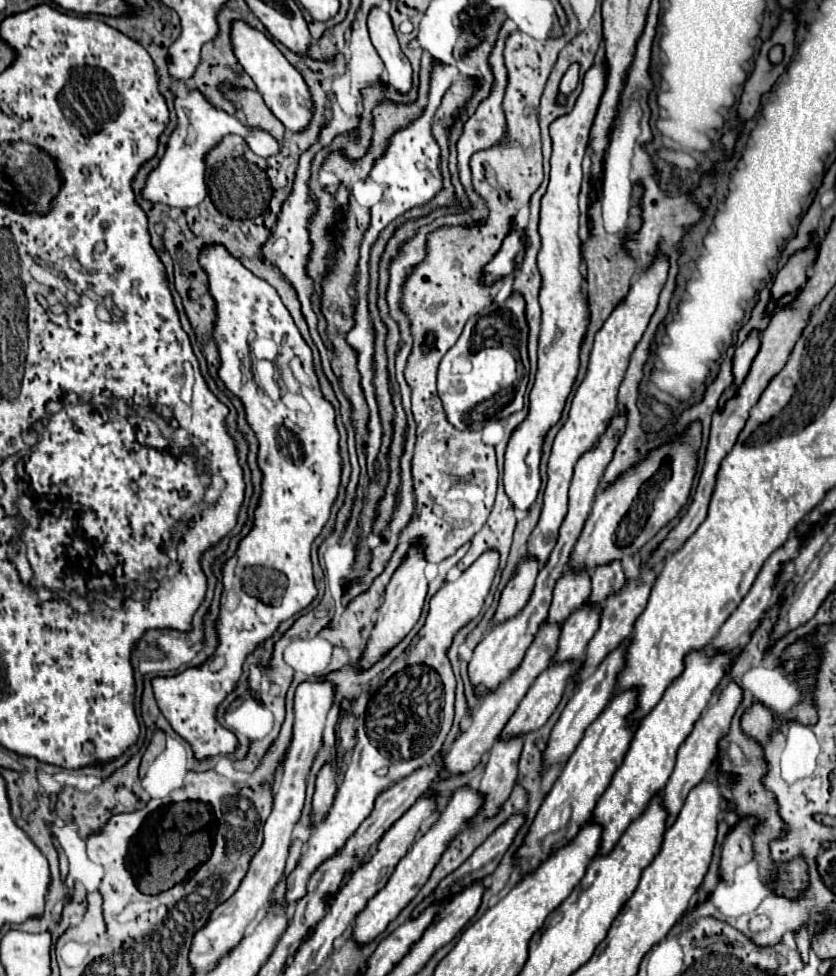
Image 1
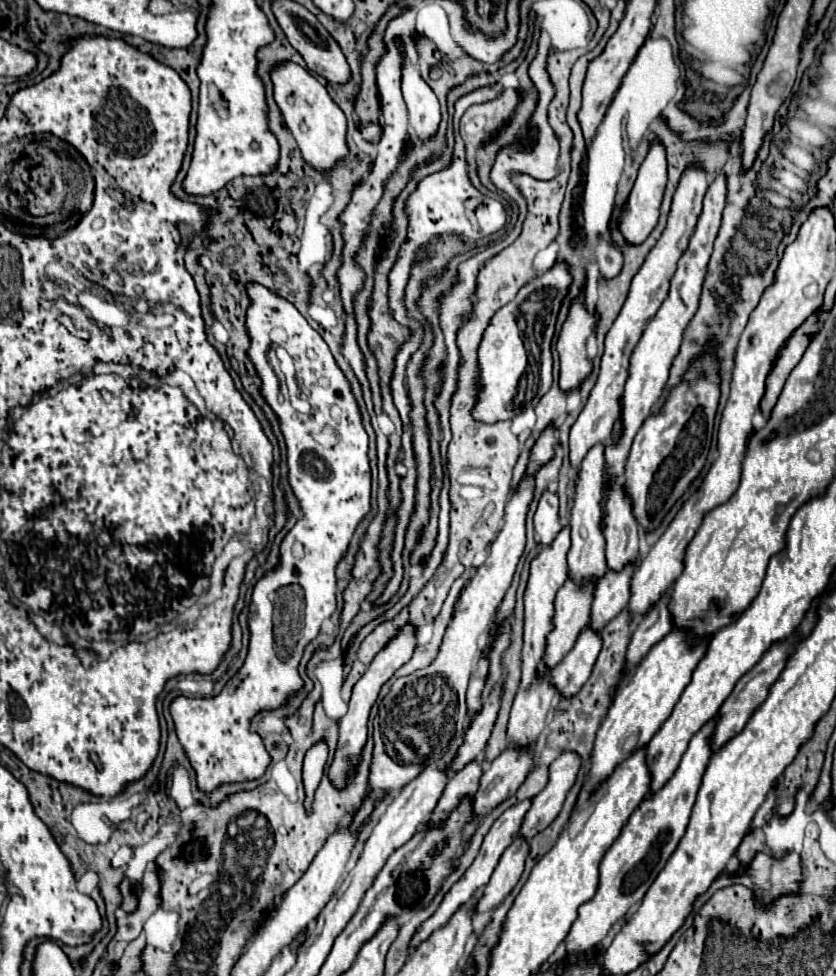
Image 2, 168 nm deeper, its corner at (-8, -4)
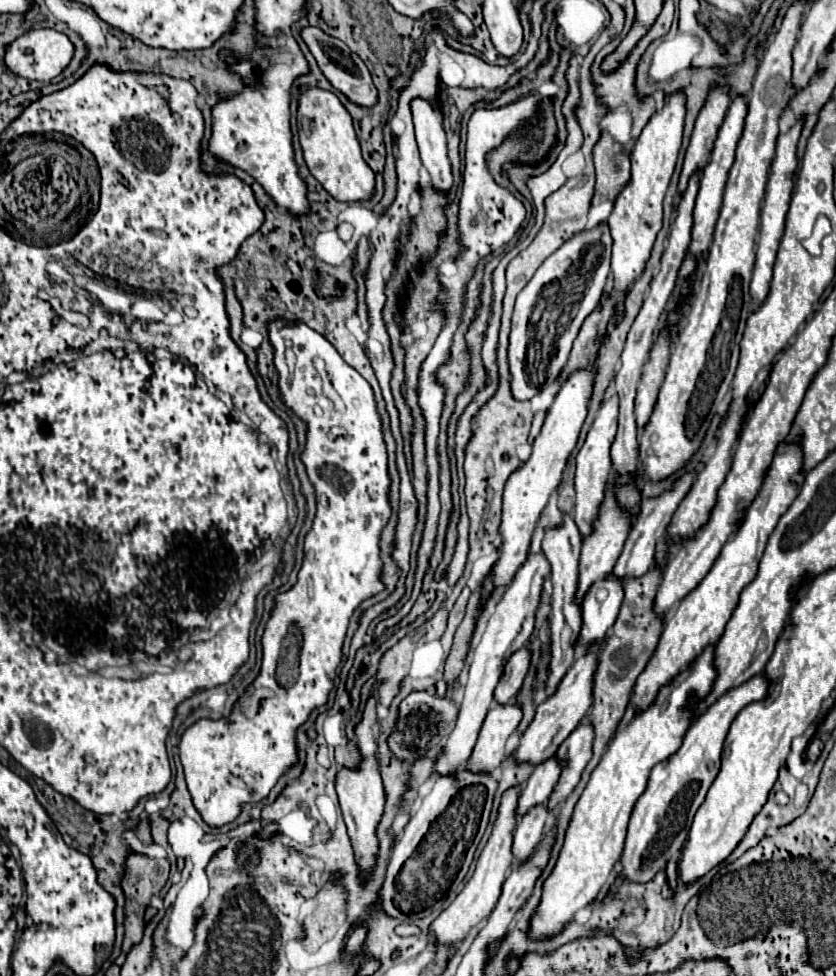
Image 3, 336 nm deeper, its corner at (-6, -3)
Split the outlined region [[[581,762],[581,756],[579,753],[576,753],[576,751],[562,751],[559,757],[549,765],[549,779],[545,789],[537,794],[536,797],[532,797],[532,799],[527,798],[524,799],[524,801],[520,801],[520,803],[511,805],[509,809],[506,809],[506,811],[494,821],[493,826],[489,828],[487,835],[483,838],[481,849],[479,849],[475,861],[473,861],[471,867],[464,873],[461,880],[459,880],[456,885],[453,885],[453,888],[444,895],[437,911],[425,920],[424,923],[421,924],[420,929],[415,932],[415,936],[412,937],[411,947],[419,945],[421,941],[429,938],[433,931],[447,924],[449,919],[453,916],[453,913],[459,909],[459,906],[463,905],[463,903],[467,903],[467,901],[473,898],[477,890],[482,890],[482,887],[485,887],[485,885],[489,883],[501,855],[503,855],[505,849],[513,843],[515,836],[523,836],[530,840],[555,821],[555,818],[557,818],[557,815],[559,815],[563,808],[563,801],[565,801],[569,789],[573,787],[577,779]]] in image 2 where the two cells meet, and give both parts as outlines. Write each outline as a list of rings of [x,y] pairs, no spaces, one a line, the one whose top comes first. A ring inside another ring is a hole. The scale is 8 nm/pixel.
[[[562,751],[549,765],[547,786],[532,797],[531,808],[525,814],[518,836],[530,840],[555,821],[577,779],[581,762],[581,756],[576,751]]]
[[[529,798],[524,799],[524,801],[520,801],[520,803],[515,803],[515,805],[511,805],[509,809],[506,809],[506,811],[504,811],[504,813],[494,821],[493,826],[489,828],[487,835],[483,838],[483,843],[480,847],[481,849],[479,849],[475,861],[473,861],[471,867],[469,867],[469,869],[464,873],[461,880],[459,880],[456,885],[453,885],[453,888],[444,895],[442,903],[439,904],[437,911],[425,920],[424,923],[421,924],[420,929],[415,932],[415,936],[412,937],[411,947],[419,945],[421,941],[429,938],[433,931],[447,924],[449,919],[453,916],[453,913],[459,909],[459,906],[463,905],[463,903],[467,903],[467,901],[473,898],[473,895],[477,890],[482,890],[482,887],[485,887],[485,885],[489,883],[491,875],[497,863],[499,863],[501,855],[503,855],[505,849],[513,843],[515,836],[518,836],[520,828],[523,825],[523,820],[525,820],[525,814],[531,808],[531,804],[532,799]]]

